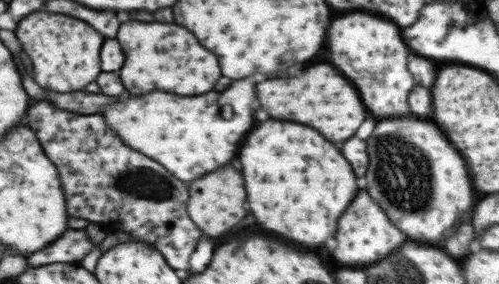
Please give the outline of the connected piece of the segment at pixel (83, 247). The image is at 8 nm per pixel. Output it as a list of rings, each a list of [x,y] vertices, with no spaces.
[[[69,231],[65,239],[57,239],[49,251],[39,251],[37,255],[26,257],[27,268],[37,268],[37,265],[49,263],[77,263],[93,249],[93,243],[83,231]]]

